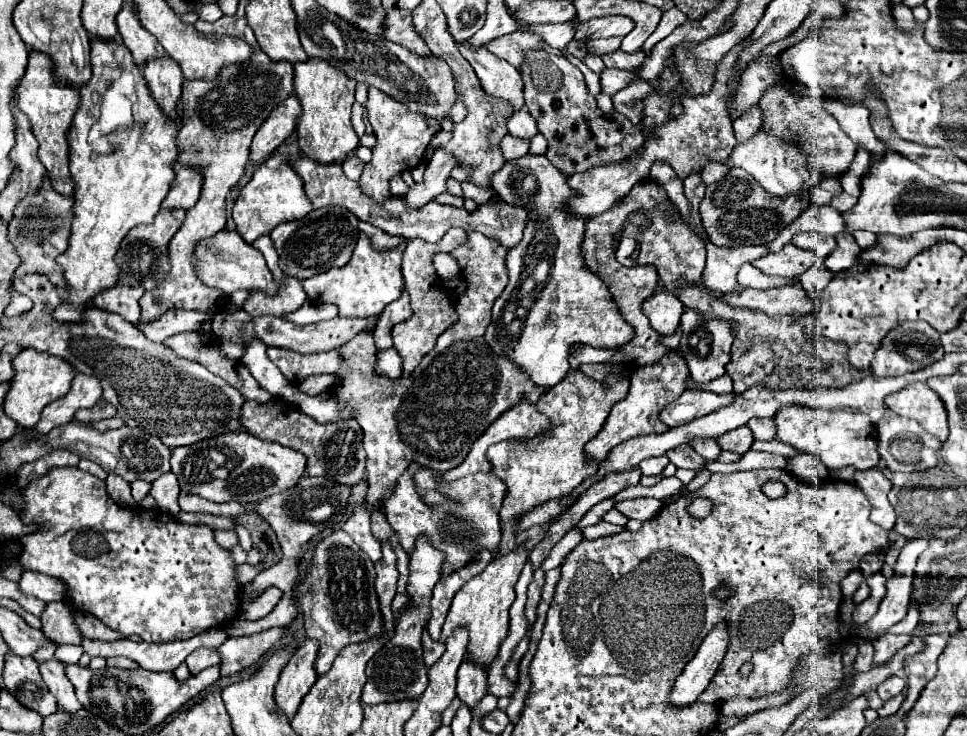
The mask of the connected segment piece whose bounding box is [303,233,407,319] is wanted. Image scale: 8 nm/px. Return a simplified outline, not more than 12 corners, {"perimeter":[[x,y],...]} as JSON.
{"perimeter":[[361,233],[339,269],[303,281],[341,317],[373,317],[401,297],[401,253]]}

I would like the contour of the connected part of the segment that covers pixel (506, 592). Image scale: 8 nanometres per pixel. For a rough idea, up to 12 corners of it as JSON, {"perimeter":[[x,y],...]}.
{"perimeter":[[525,547],[495,557],[453,597],[441,637],[469,629],[485,669],[509,629]]}

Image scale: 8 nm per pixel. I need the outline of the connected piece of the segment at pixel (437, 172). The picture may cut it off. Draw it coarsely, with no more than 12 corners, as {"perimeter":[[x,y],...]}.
{"perimeter":[[435,151],[421,183],[405,195],[409,207],[423,207],[443,193],[453,155]]}

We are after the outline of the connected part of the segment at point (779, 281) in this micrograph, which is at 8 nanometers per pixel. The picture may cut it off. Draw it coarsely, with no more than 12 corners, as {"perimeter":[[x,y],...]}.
{"perimeter":[[743,265],[737,283],[753,289],[797,285],[785,277],[767,277],[757,267]]}

